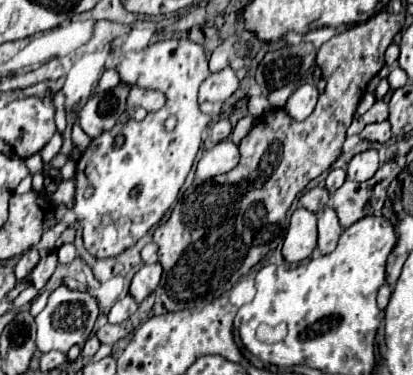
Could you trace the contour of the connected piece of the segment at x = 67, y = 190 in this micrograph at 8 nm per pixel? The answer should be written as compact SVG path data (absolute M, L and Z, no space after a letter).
M75 179L62 180L55 192L51 194L51 200L55 206L73 208L73 204L75 204Z

